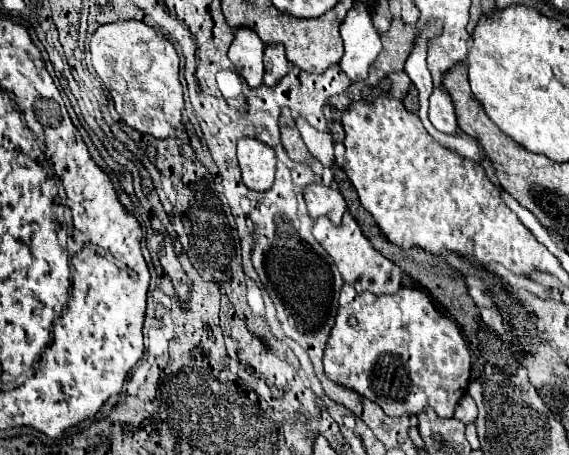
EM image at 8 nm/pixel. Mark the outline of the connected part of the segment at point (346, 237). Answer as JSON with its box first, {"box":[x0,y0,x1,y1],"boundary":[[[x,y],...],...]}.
{"box":[312,212,402,296],"boundary":[[[346,212],[342,216],[342,224],[340,226],[334,226],[328,220],[328,216],[318,218],[312,232],[314,232],[314,238],[334,258],[334,264],[338,266],[344,282],[350,282],[358,292],[372,292],[374,296],[396,294],[398,292],[400,282],[402,282],[402,270],[394,262],[390,262],[388,258],[384,258],[378,250],[374,250],[374,246],[362,234],[358,222],[354,220],[354,216],[350,212]]]}

